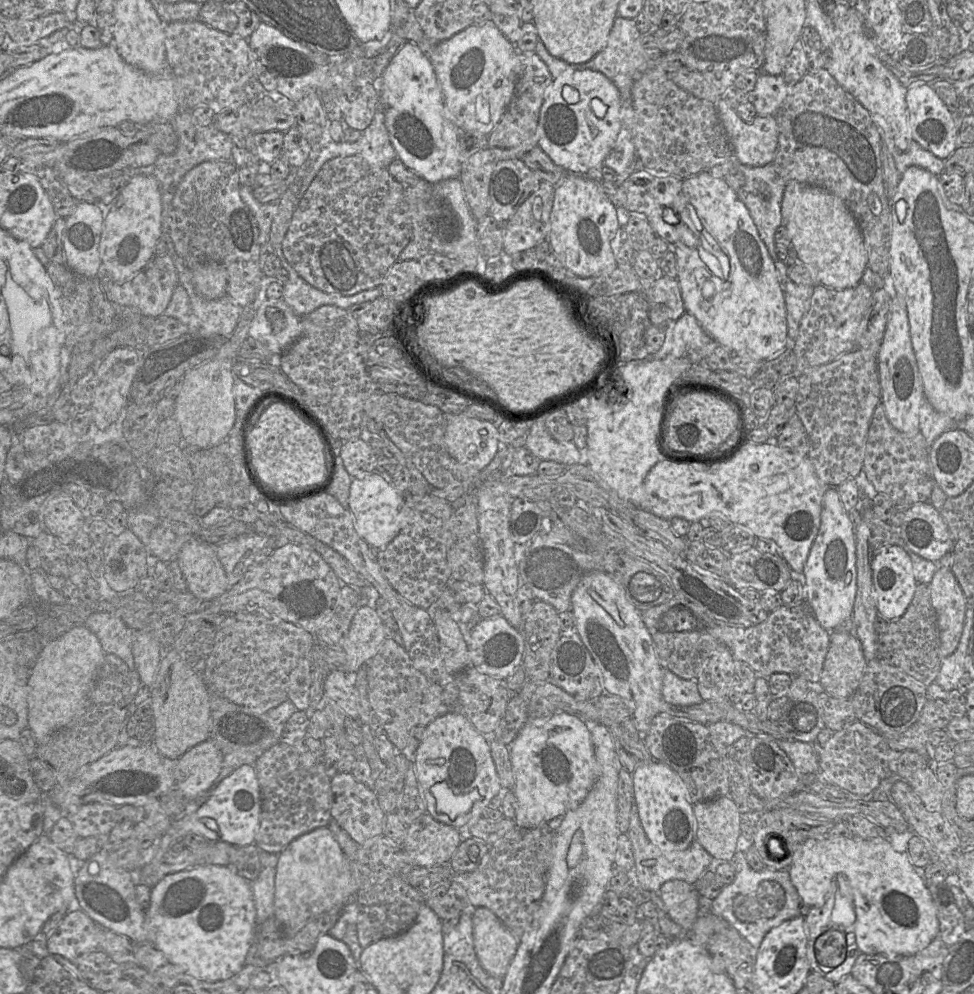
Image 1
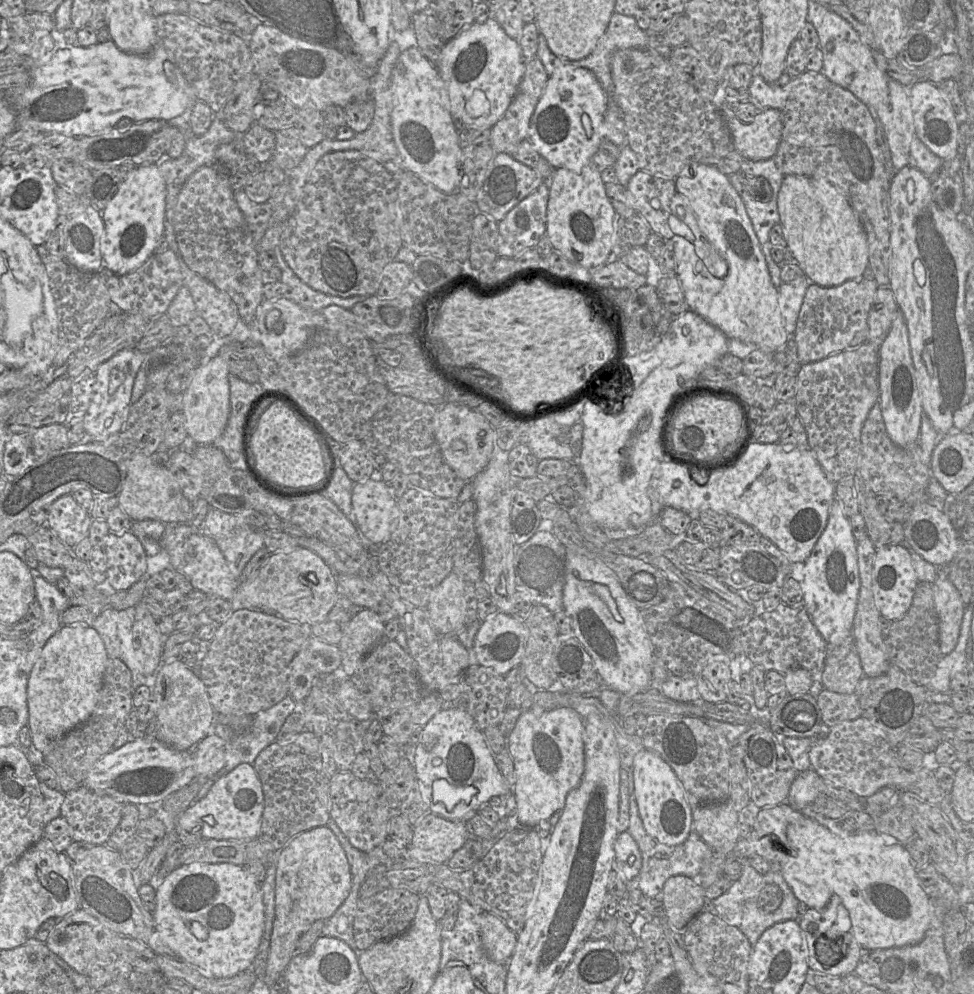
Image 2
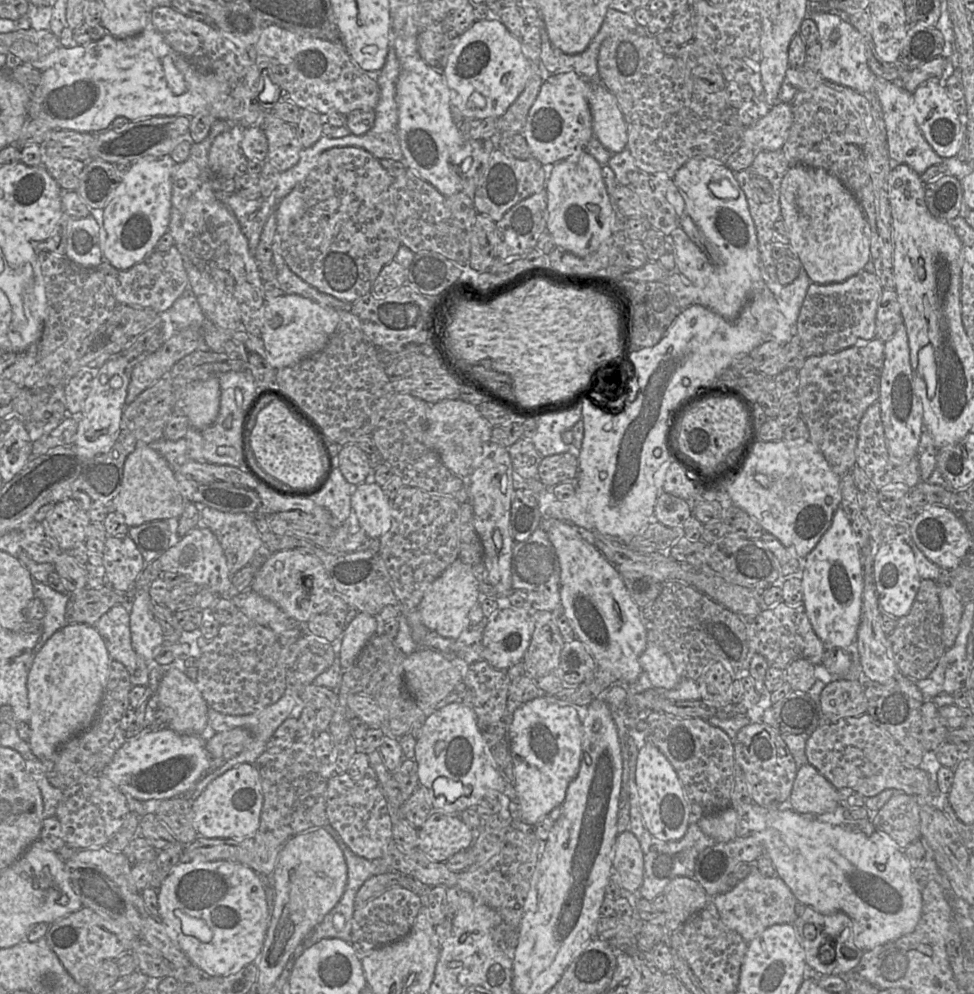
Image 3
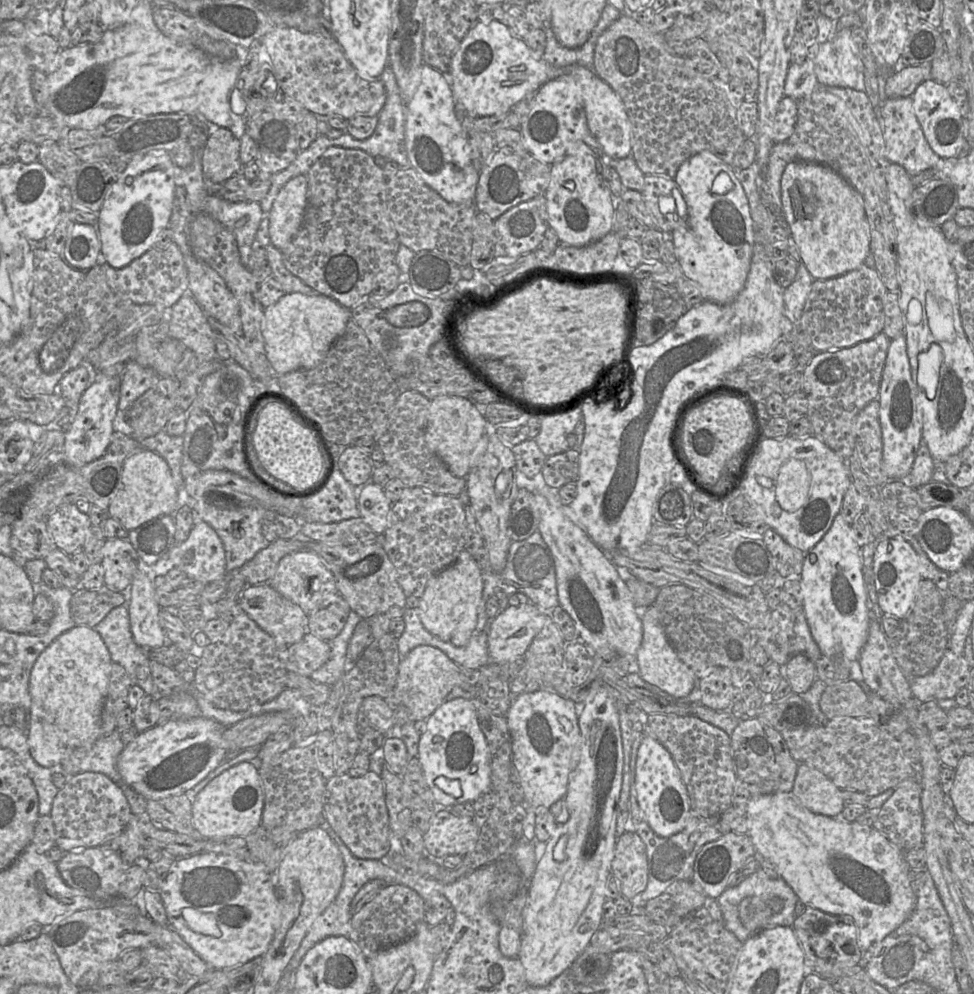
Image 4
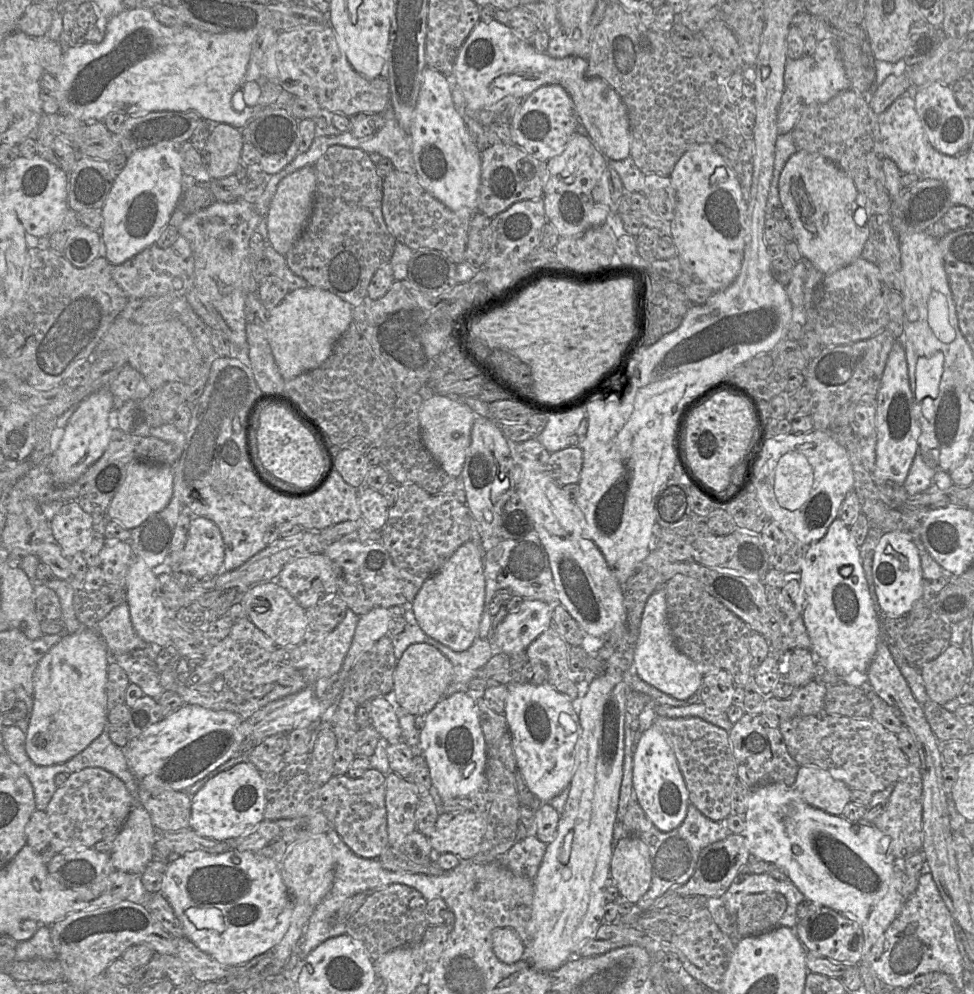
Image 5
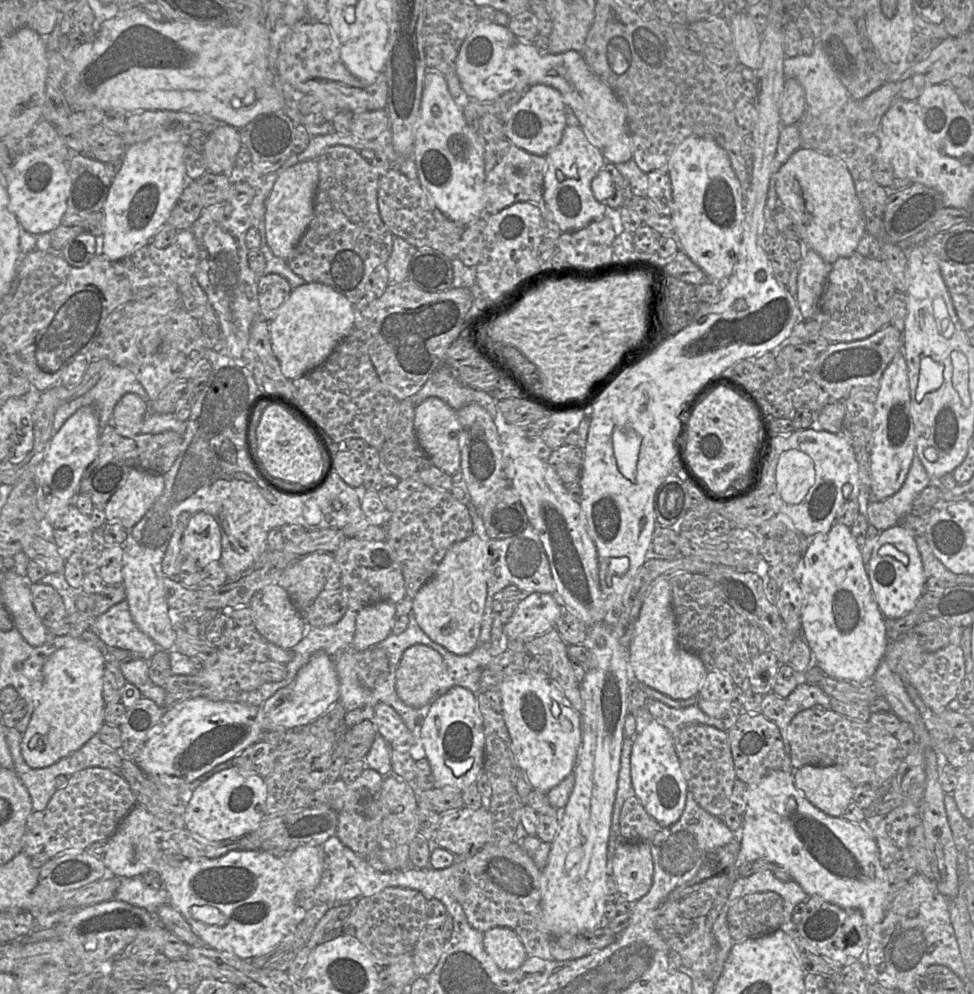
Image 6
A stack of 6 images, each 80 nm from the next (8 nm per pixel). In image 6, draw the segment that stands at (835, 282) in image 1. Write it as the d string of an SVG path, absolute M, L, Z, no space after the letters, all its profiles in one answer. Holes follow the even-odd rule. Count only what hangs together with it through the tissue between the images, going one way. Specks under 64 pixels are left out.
M799 148L776 173L776 192L779 204L786 207L796 221L805 248L817 252L830 265L856 252L859 241L867 231L865 216L851 173L842 159L815 149Z

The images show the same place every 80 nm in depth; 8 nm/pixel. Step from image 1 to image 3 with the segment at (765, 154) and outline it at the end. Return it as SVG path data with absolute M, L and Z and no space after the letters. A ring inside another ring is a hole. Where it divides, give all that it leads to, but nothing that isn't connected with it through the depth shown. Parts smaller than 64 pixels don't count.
M777 102L768 111L763 111L759 120L743 129L742 144L756 151L782 149L793 124L789 103Z

